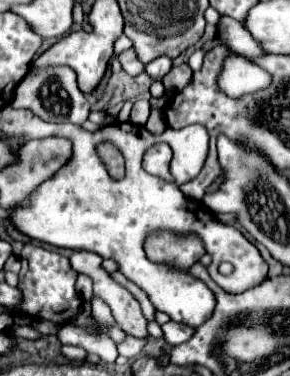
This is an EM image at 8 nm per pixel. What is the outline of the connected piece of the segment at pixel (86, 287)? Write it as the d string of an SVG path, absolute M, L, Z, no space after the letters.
M79 274L77 276L77 282L75 282L75 290L85 298L89 300L91 298L91 278L87 274Z

